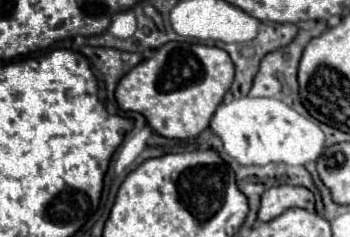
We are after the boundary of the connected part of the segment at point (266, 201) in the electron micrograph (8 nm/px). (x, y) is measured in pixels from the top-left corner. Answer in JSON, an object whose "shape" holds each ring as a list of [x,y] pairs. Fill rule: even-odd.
{"shape":[[[291,185],[271,187],[261,195],[257,221],[271,221],[291,207],[315,211],[315,201],[313,201],[311,191],[305,187],[291,187]]]}

